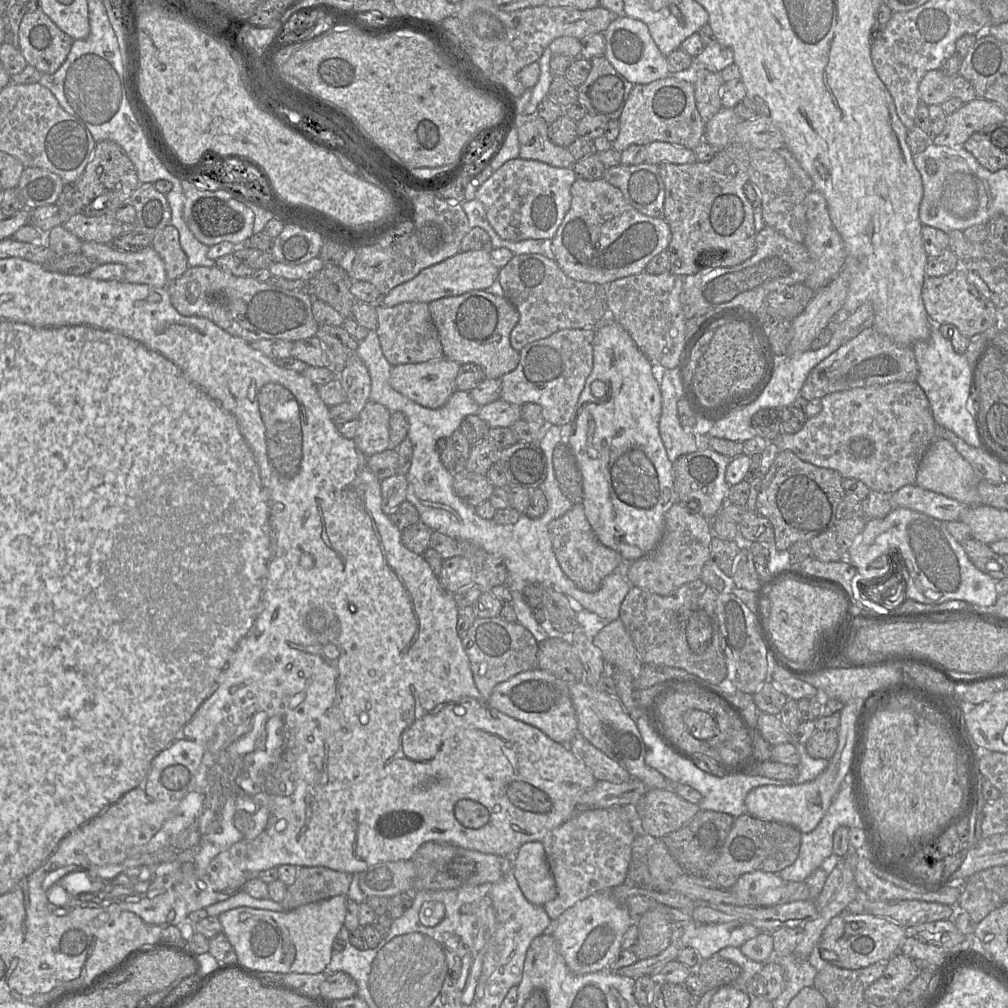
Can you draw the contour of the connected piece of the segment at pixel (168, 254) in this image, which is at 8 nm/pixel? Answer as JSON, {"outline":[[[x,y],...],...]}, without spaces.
{"outline":[[[171,224],[152,237],[151,246],[163,260],[169,281],[174,281],[188,269],[188,259],[179,242],[179,232]]]}

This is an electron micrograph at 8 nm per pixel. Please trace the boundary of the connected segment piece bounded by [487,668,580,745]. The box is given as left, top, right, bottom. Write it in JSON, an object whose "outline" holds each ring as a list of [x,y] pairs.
{"outline":[[[545,670],[521,672],[497,684],[487,702],[500,712],[540,729],[557,743],[567,745],[580,735],[569,684]]]}

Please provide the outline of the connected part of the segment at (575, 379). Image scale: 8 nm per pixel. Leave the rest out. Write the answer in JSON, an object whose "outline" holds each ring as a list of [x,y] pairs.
{"outline":[[[596,328],[562,329],[547,338],[527,344],[519,352],[519,363],[515,370],[500,378],[500,399],[519,407],[536,403],[542,407],[547,423],[556,426],[569,424],[593,368],[595,331]]]}

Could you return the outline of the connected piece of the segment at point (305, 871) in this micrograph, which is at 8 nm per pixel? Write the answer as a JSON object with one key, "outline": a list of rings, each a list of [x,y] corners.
{"outline":[[[323,866],[298,867],[296,880],[286,888],[282,909],[290,911],[301,905],[347,895],[352,880],[353,874]]]}

